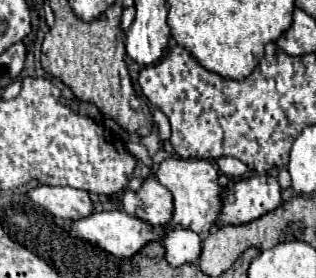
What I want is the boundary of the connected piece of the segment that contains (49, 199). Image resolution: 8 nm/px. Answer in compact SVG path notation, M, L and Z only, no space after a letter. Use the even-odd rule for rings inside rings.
M38 185L26 191L26 197L34 201L36 205L42 205L46 211L50 211L54 217L62 219L82 219L92 213L92 201L86 191L74 189L74 187L50 187L50 185Z

